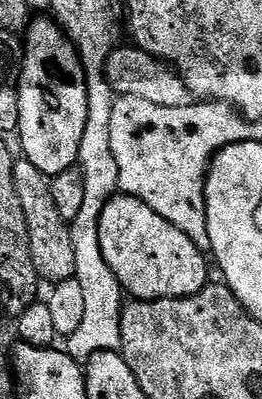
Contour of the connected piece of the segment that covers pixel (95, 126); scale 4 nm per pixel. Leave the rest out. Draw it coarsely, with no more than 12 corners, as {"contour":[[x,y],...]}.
{"contour":[[90,84],[79,152],[85,200],[71,227],[87,309],[66,351],[119,351],[126,292],[100,218],[119,191],[110,145],[115,93]]}

